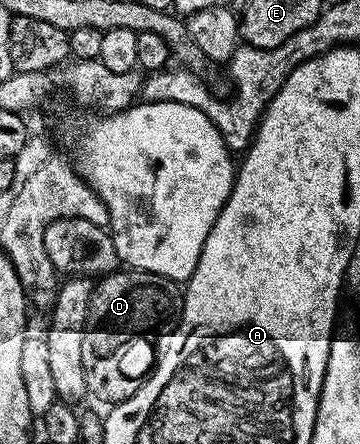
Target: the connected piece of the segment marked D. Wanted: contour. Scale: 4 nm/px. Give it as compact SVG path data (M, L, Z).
M125 267L100 278L93 286L93 298L89 304L89 314L83 331L83 367L87 375L89 393L101 401L109 401L108 403L126 401L128 397L135 395L135 391L139 391L142 381L149 376L155 364L155 345L153 349L152 343L137 333L145 333L164 321L172 322L180 318L182 304L182 286L163 275Z

